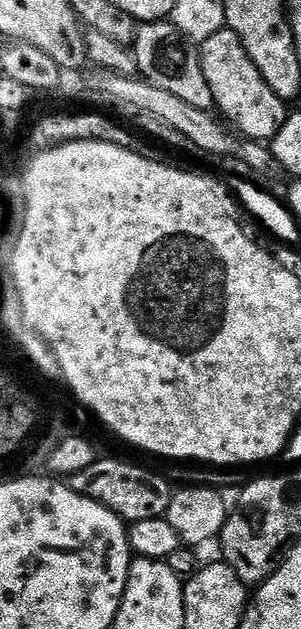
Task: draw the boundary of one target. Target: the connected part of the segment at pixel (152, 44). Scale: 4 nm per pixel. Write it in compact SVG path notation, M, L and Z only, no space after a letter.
M172 20L140 23L131 49L137 61L137 74L145 81L155 84L155 88L164 88L166 92L179 96L179 100L187 100L187 104L195 104L195 108L207 111L214 109L210 85L203 74L198 47L190 42L183 32L179 32Z

